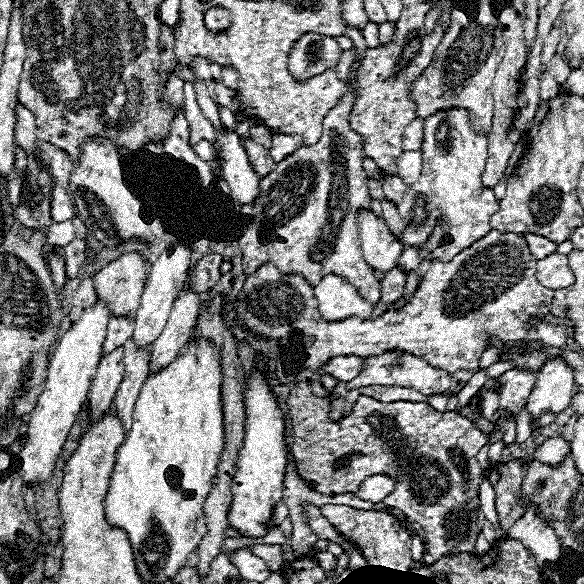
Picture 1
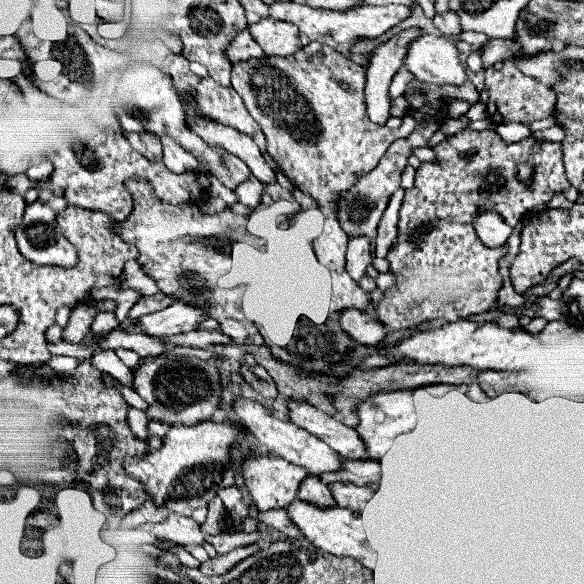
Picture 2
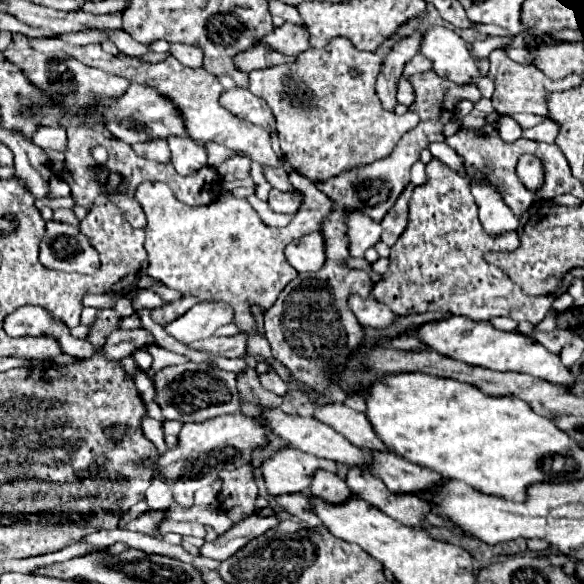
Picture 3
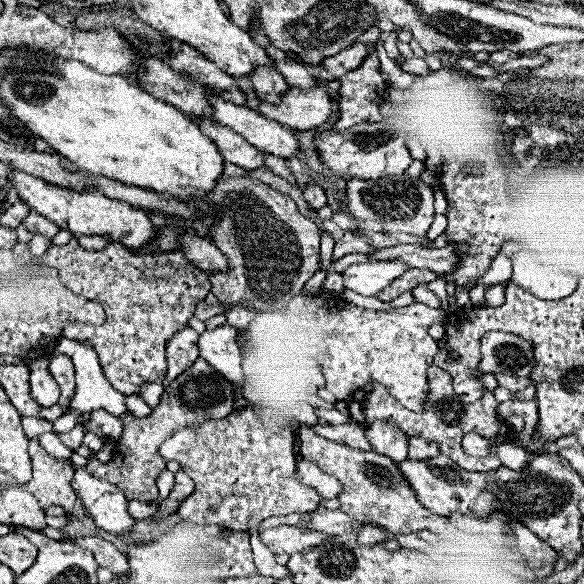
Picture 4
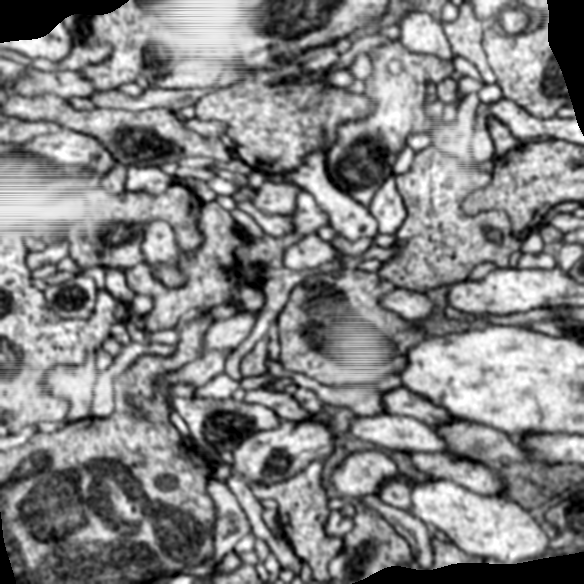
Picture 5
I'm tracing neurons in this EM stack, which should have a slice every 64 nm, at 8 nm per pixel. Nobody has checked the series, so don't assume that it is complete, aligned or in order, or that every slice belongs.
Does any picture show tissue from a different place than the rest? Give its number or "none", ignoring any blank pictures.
none

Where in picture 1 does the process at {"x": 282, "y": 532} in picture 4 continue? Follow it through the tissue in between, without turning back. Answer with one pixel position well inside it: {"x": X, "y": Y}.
{"x": 554, "y": 274}

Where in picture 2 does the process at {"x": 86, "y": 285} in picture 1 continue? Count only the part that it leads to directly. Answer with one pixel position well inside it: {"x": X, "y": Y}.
{"x": 278, "y": 519}

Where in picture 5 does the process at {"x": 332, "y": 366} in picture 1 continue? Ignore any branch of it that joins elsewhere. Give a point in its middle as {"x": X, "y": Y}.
{"x": 354, "y": 222}

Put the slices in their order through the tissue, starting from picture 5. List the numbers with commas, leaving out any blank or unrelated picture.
5, 4, 3, 2, 1

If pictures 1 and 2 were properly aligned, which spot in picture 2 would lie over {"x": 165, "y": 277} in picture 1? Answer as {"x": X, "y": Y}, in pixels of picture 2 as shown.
{"x": 256, "y": 420}

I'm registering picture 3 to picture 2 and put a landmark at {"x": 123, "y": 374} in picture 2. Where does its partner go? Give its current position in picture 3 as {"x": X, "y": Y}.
{"x": 136, "y": 377}

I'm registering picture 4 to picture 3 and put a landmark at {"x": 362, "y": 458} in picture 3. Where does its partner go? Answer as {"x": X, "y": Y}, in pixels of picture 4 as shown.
{"x": 236, "y": 121}

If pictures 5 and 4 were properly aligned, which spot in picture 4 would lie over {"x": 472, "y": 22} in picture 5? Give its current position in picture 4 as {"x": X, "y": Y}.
{"x": 37, "y": 497}

